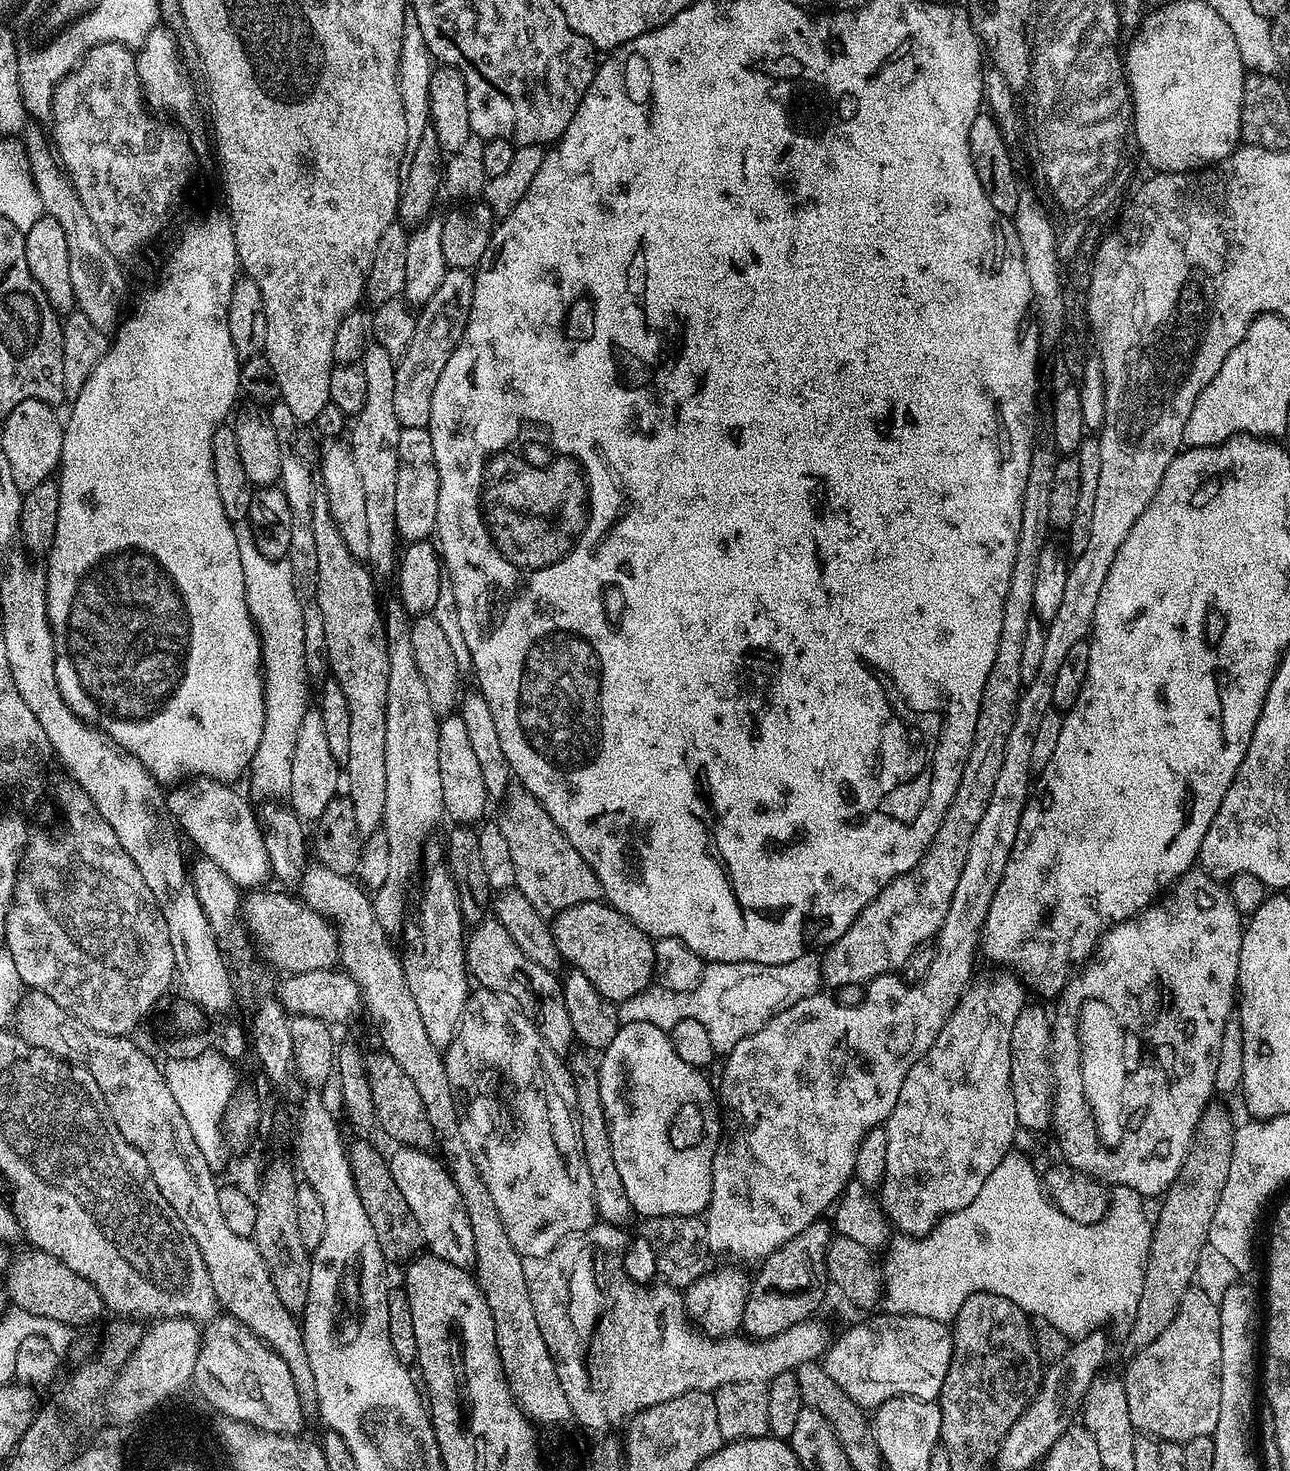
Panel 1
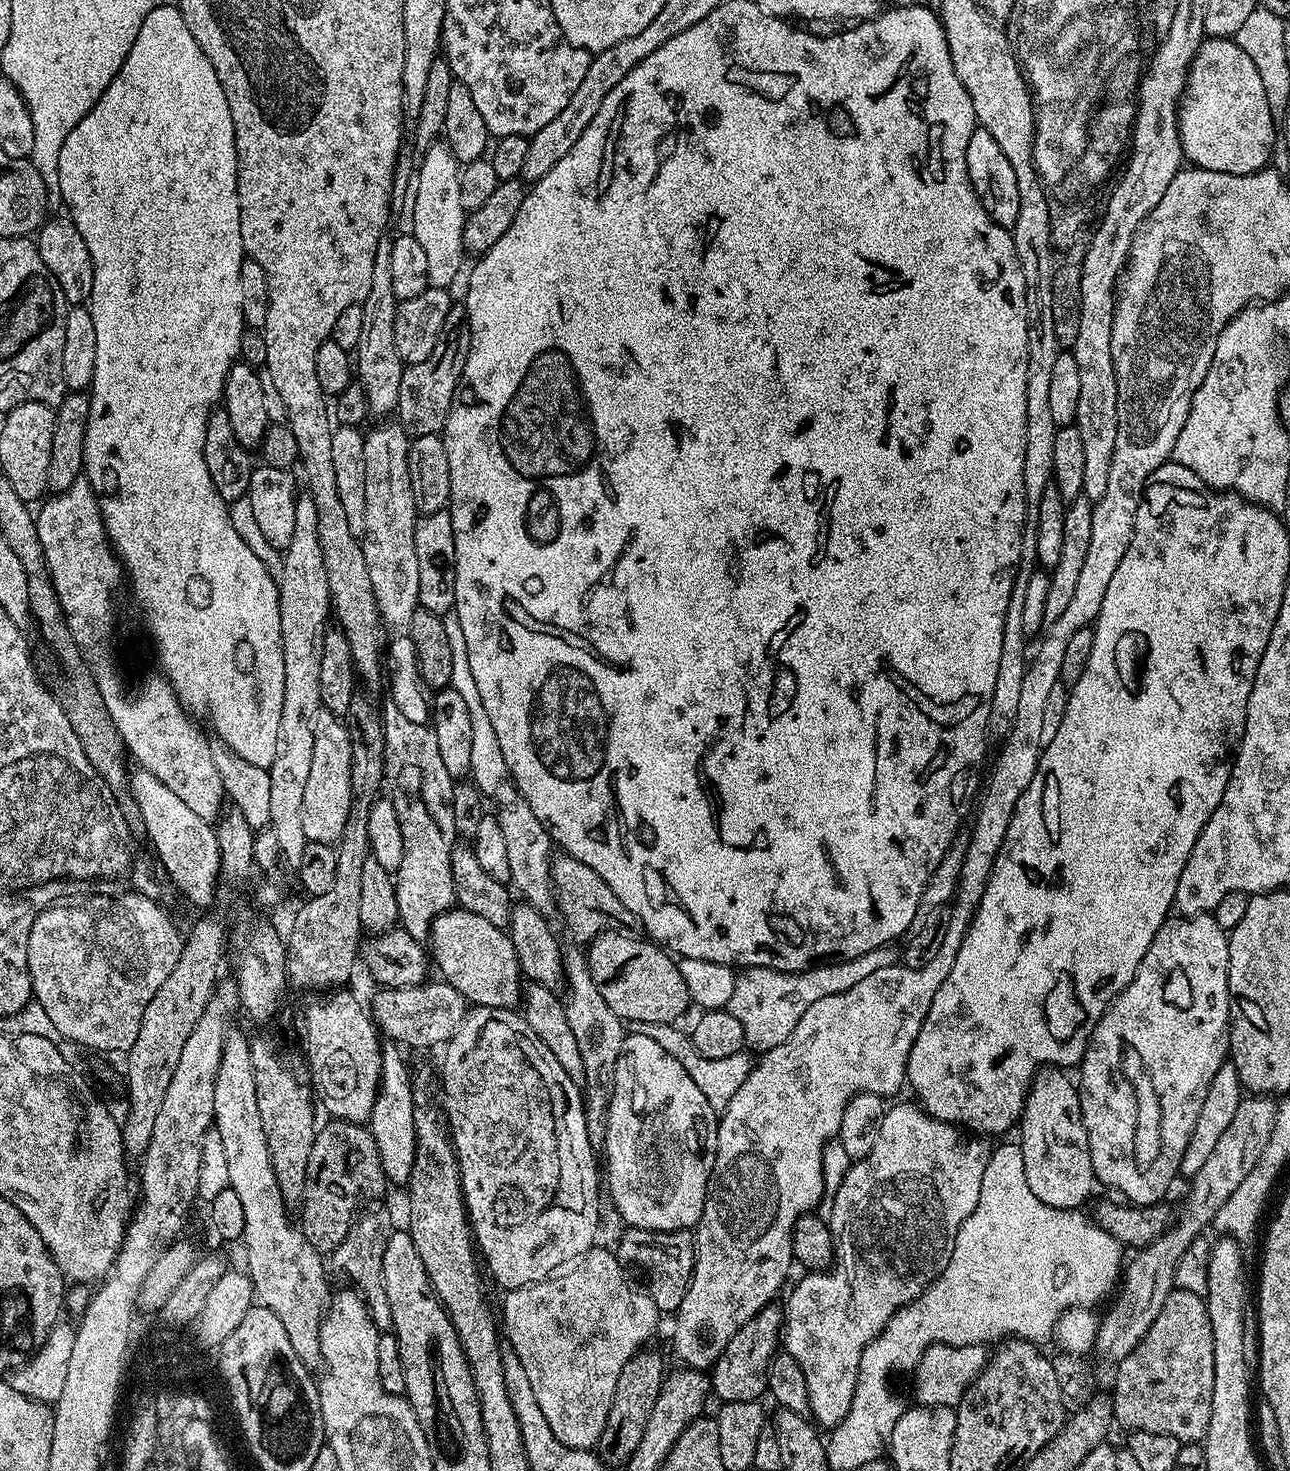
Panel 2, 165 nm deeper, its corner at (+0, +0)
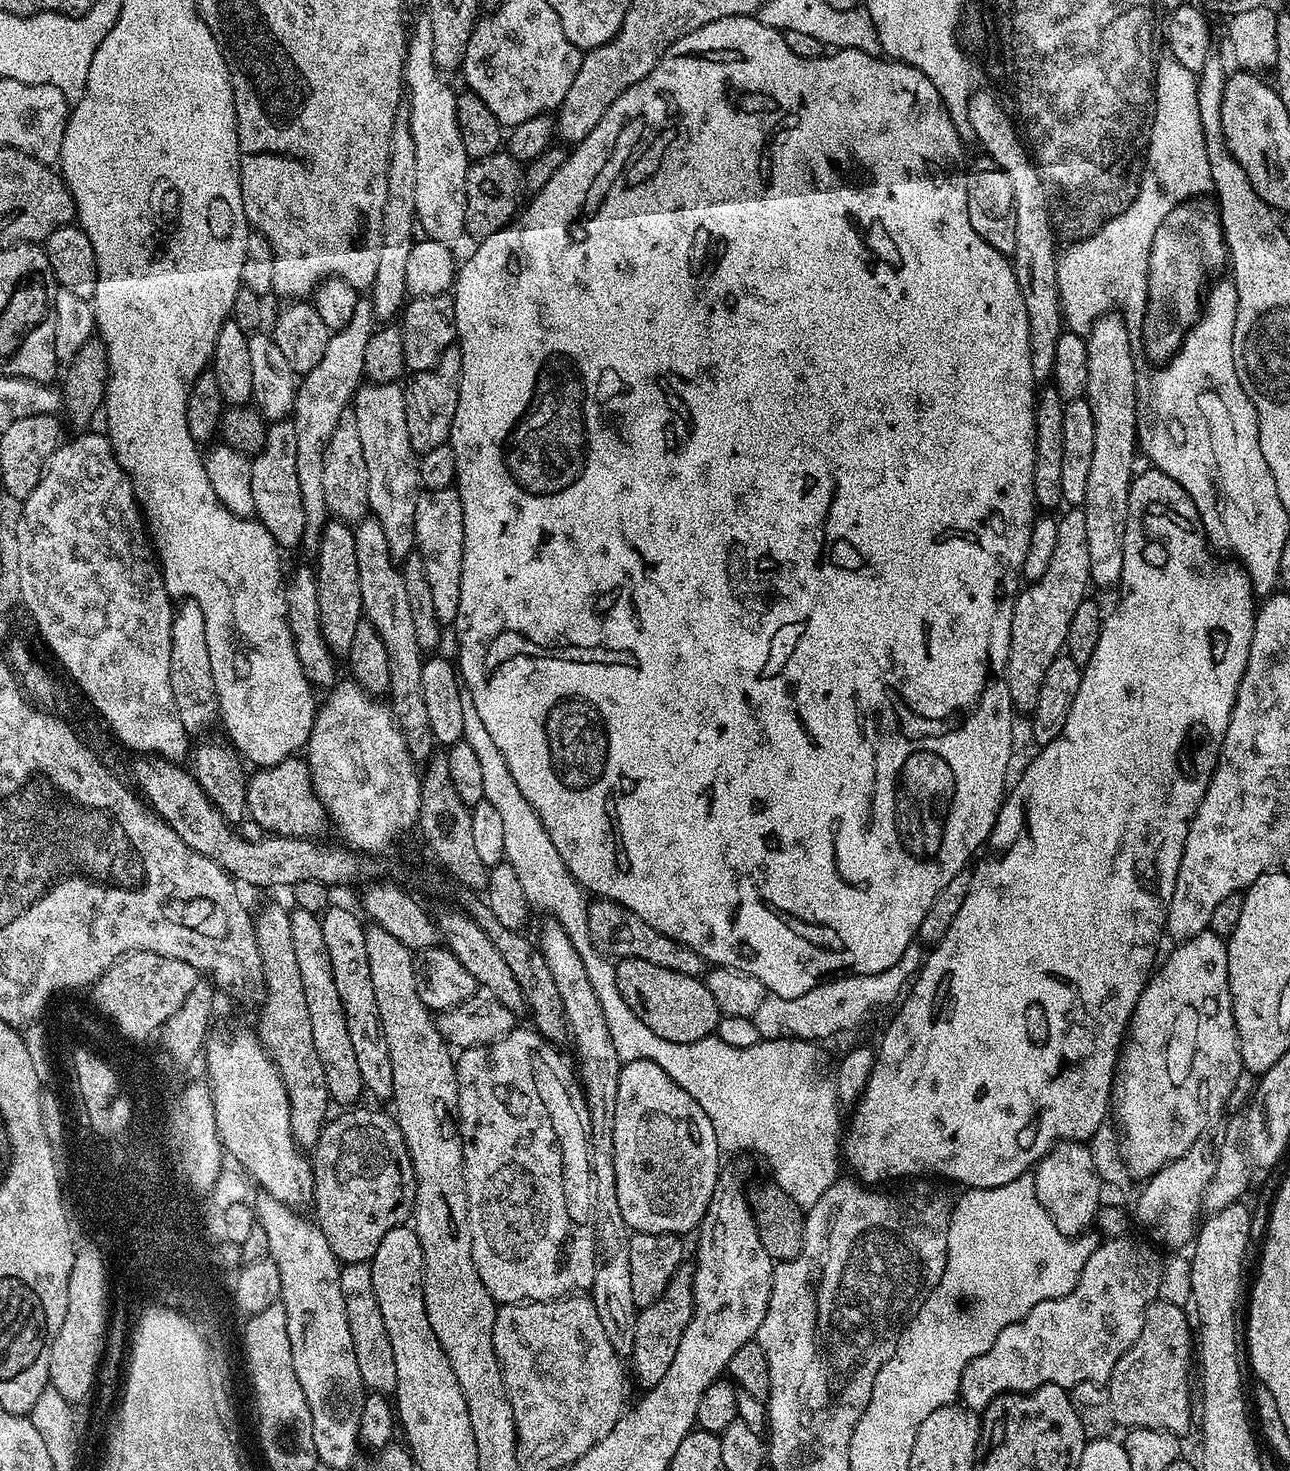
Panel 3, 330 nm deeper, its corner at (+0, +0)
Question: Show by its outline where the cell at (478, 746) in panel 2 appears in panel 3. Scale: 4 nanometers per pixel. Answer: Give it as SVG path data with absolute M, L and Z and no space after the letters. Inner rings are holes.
M466 690L462 691L462 722L463 740L470 742L482 769L484 798L490 802L490 806L494 806L494 810L498 810L502 818L506 841L504 859L518 873L529 905L535 911L537 908L540 912L548 912L544 914L557 920L562 930L566 930L574 950L578 950L582 966L586 966L586 978L590 978L590 986L594 986L594 995L598 997L598 1006L602 1006L606 1027L610 1030L610 1042L614 1042L614 1050L618 1052L620 1061L629 1064L635 1060L649 1060L662 1066L662 1070L666 1070L666 1074L674 1078L674 1082L678 1082L678 1086L682 1086L682 1090L686 1090L686 1094L690 1094L694 1102L702 1106L702 1110L706 1110L706 1118L710 1118L710 1126L714 1126L714 1138L718 1138L721 1153L753 1152L761 1156L765 1166L772 1171L771 1183L786 1190L786 1194L790 1194L790 1198L794 1198L800 1208L812 1208L814 1202L818 1202L818 1198L822 1198L822 1194L826 1194L826 1190L830 1190L830 1186L841 1175L840 1164L842 1168L842 1105L836 1098L835 1083L829 1073L828 1076L824 1073L824 1060L816 1049L819 1047L811 1040L760 1040L757 1044L740 1049L727 1045L716 1034L696 1044L666 1042L666 1038L658 1038L658 1034L654 1034L654 1030L650 1030L650 1026L646 1026L646 1022L642 1022L638 1014L626 1006L622 994L618 994L616 964L609 957L600 955L590 942L589 897L572 877L570 870L566 870L566 862L562 862L562 854L558 854L554 842L550 842L550 834L546 834L546 826L542 826L538 814L534 814L534 806L530 806L522 790L518 790L506 766L506 758L502 758L502 750L498 750L498 745L491 740L482 718L478 718L474 698L470 698Z

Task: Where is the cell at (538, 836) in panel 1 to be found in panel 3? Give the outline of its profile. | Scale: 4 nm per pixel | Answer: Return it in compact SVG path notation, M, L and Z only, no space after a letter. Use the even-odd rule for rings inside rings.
M596 898L588 905L588 925L590 926L590 942L609 958L638 958L646 962L654 962L654 966L666 966L666 970L678 970L678 974L703 977L706 972L706 961L690 946L680 944L654 930L638 914L626 910L613 900Z

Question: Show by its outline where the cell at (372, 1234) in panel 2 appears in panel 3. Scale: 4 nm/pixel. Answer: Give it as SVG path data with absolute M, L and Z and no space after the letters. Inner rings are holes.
M367 1263L343 1265L340 1270L342 1302L345 1303L346 1320L349 1323L350 1338L353 1339L354 1356L358 1372L367 1389L385 1394L396 1391L397 1371L394 1365L393 1347L390 1345L386 1324L382 1322L377 1299L374 1298L373 1276Z

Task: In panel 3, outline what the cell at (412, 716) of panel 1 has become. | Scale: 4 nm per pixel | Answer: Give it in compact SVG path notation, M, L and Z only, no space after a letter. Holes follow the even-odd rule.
M361 383L354 397L354 415L358 422L358 438L362 441L362 458L366 458L368 471L368 507L371 515L382 526L382 534L386 534L386 546L390 546L393 560L402 562L407 556L413 555L416 546L414 510L418 510L418 498L422 491L418 453L410 446L410 434L406 434L403 387L399 383Z

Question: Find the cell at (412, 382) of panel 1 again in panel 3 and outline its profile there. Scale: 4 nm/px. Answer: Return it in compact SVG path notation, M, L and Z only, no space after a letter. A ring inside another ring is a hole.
M453 346L446 349L442 358L430 370L415 373L409 384L403 385L404 405L406 406L406 434L410 434L410 446L418 454L434 450L434 446L448 443L448 435L452 433L454 414L458 410L458 390L460 389L460 349Z

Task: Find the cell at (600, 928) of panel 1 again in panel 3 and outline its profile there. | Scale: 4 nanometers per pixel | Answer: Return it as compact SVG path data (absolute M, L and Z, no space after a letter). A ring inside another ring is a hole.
M623 958L616 964L616 981L626 1006L666 1042L696 1044L717 1031L722 1014L714 994L699 976L678 974L678 970L666 970L666 966L654 966L654 962L638 958Z

